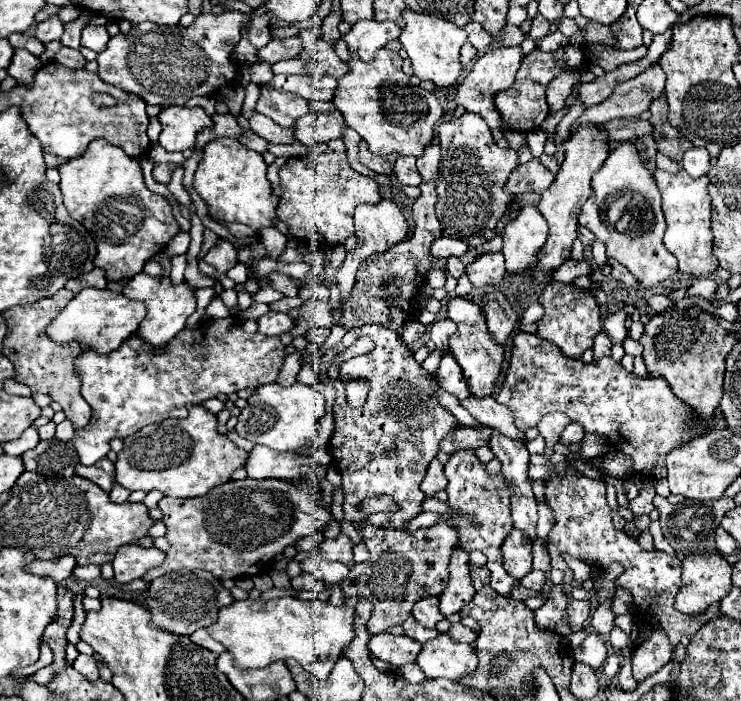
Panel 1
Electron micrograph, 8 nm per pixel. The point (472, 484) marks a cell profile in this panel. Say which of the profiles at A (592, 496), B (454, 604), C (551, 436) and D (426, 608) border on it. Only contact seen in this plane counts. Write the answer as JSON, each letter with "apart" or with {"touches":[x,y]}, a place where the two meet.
{"A":"apart","B":{"touches":[461,549]},"C":"apart","D":"apart"}

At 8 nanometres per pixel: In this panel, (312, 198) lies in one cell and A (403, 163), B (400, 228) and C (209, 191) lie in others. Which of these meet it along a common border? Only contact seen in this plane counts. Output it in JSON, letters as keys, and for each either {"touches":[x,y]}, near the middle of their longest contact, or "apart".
{"A":"apart","B":{"touches":[356,208]},"C":{"touches":[275,210]}}

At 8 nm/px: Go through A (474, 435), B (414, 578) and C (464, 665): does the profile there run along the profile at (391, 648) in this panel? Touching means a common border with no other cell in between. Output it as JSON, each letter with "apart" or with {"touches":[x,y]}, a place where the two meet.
{"A":"apart","B":{"touches":[379,633]},"C":{"touches":[419,652]}}

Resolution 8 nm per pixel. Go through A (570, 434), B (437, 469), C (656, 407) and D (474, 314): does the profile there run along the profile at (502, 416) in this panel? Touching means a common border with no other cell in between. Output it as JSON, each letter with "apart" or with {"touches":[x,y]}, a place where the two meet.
{"A":"apart","B":"apart","C":{"touches":[511,412]},"D":{"touches":[481,397]}}

